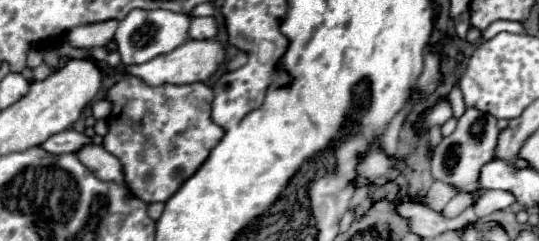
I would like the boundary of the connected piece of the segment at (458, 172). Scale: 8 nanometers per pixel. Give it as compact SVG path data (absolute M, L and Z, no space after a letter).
M466 109L458 119L458 127L450 137L444 137L436 147L432 157L432 177L442 183L454 185L458 191L478 191L480 189L480 167L494 159L494 149L500 129L492 115L480 115L478 109Z

